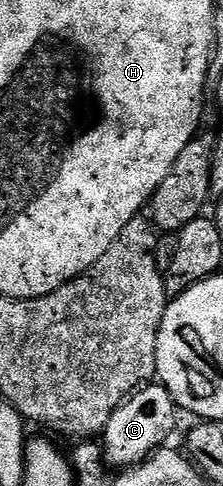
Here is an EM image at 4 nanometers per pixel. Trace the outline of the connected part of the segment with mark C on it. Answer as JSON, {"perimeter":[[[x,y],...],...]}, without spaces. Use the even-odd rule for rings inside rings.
{"perimeter":[[[158,382],[144,384],[138,392],[127,397],[125,403],[117,406],[117,410],[113,410],[113,418],[109,418],[109,422],[103,427],[101,447],[104,461],[112,469],[122,470],[140,464],[159,451],[170,441],[167,439],[175,428],[175,411],[177,405],[165,385]]]}

